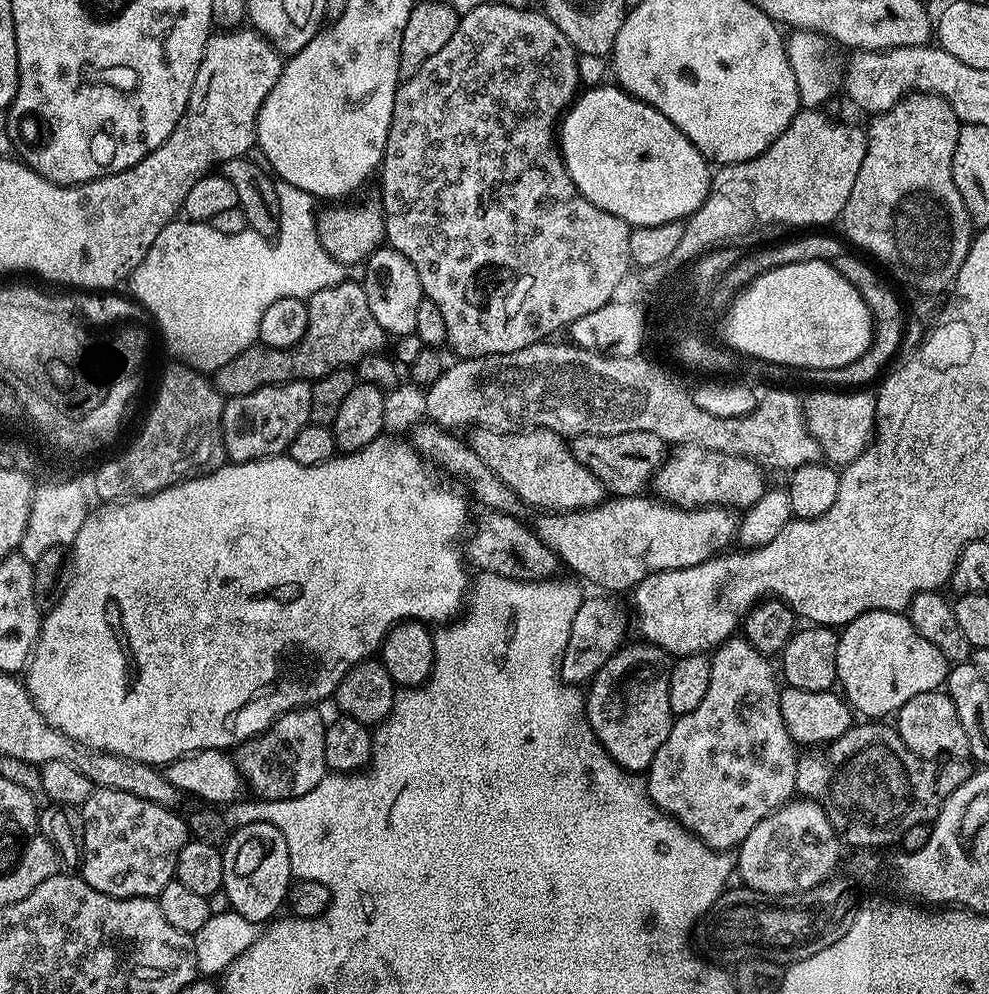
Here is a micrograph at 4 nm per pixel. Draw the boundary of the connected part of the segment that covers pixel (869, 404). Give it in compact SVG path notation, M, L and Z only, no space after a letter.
M812 390L812 393L810 393L808 397L806 395L803 397L802 403L804 405L804 420L808 424L810 434L816 439L823 457L831 465L843 466L850 462L854 462L854 458L858 458L858 454L862 454L866 451L868 445L872 443L876 430L876 397L871 391L868 393L868 390Z

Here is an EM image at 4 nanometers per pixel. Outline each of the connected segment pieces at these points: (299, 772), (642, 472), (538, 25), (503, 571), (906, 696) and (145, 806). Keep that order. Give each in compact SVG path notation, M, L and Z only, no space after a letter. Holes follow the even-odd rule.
M312 706L295 708L286 714L282 714L265 730L260 736L252 736L245 744L239 745L235 749L234 759L238 770L244 776L244 783L249 789L257 792L255 794L261 801L269 800L289 800L291 796L301 796L310 794L318 782L329 771L326 762L326 720L316 713L317 709Z
M649 432L574 436L571 437L570 447L574 458L578 458L578 462L590 470L590 474L602 481L613 497L641 495L666 459L666 442Z
M490 2L486 6L474 6L460 16L454 38L450 38L450 42L446 42L446 46L442 46L434 58L426 58L426 62L422 62L422 70L418 70L418 74L403 81L397 88L384 161L378 169L378 200L384 213L387 243L394 250L406 254L410 262L414 262L414 270L418 270L425 297L432 300L438 310L442 310L448 335L447 347L452 347L457 352L455 355L460 358L510 354L514 350L522 350L531 344L539 344L555 337L552 335L559 328L560 331L567 329L578 318L590 314L590 310L598 310L613 303L615 296L612 295L627 278L628 268L633 267L630 258L632 225L587 200L578 186L574 186L560 156L558 121L582 88L578 53L566 34L554 26L548 15L540 10L531 12L530 8L515 8L506 6L503 2Z
M484 514L476 529L467 533L462 551L471 567L480 572L498 574L515 580L551 580L557 575L558 559L538 538L535 527L523 524L512 514ZM472 532L472 533L471 533ZM468 540L468 541L467 541ZM473 564L473 565L472 565Z
M870 610L849 624L843 625L838 632L838 658L836 659L836 679L839 691L857 713L864 718L888 718L900 711L914 694L935 692L945 687L948 679L950 661L934 646L926 642L922 634L912 625L904 612Z
M96 788L92 797L82 806L82 863L79 875L94 890L114 898L159 897L160 891L174 879L176 863L182 846L190 839L187 823L176 817L171 808L163 808L146 798L126 794L122 790Z

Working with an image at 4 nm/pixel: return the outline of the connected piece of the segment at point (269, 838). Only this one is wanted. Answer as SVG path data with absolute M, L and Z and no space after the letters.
M267 820L247 824L229 835L228 843L222 851L222 891L230 898L231 911L242 914L242 918L252 920L257 926L271 921L277 915L275 912L280 907L285 907L288 890L294 880L290 866L290 850L286 850L286 838L282 838L282 830L278 830L278 826L269 824Z

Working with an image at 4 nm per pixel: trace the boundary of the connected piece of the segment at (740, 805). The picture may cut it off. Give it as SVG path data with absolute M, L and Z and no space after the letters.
M733 638L715 649L710 659L710 687L706 689L702 703L698 705L698 710L673 719L666 742L658 746L658 754L654 754L654 762L648 767L646 783L649 798L664 811L665 816L673 816L706 846L717 850L736 850L746 834L758 826L758 822L797 795L798 745L790 738L782 722L782 688L778 683L777 669L769 657L754 650L748 640Z

